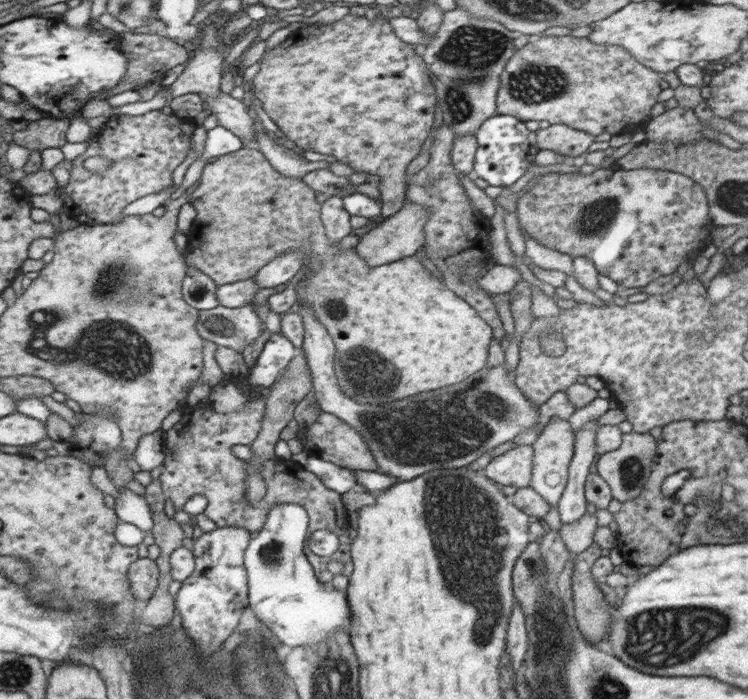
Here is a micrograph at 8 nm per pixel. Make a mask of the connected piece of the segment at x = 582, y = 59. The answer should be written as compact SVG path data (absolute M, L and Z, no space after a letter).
M572 35L565 36L546 36L532 38L524 47L517 49L516 53L508 59L502 74L500 75L500 86L497 95L497 114L511 114L526 122L527 120L547 120L550 124L565 124L576 130L582 130L598 136L608 132L611 135L618 135L621 130L624 130L628 124L636 124L650 117L650 112L654 105L658 103L658 96L662 92L660 81L663 78L658 71L652 70L642 63L638 62L630 52L618 45L602 45L596 44L588 37L578 38Z

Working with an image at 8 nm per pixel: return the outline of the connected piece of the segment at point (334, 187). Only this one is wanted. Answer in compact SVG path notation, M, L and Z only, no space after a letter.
M329 168L312 170L304 174L302 180L316 193L324 192L329 197L345 197L357 192L356 184L349 184L346 176L337 176Z

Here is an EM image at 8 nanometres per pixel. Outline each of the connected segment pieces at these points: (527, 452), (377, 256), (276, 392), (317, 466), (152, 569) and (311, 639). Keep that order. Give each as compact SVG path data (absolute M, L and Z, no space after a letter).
M518 445L492 457L483 473L494 483L519 489L531 486L533 462L534 448L530 445Z
M406 201L404 206L394 215L378 219L378 225L360 237L360 241L356 245L356 254L360 258L364 258L370 268L415 256L426 239L424 223L428 221L428 217L430 217L430 210L426 206Z
M298 354L294 356L290 363L284 367L281 374L274 381L274 384L270 386L270 395L266 399L265 414L263 417L262 425L258 433L257 438L252 441L249 446L252 450L252 458L247 461L248 464L248 476L246 476L246 501L248 503L256 503L266 495L266 480L260 476L260 467L264 461L272 460L275 456L274 451L278 449L281 441L279 433L287 428L292 421L295 407L297 404L312 390L311 372L307 366L305 355Z
M304 450L293 454L290 459L301 464L308 472L316 474L329 489L338 491L340 494L350 489L361 490L360 484L356 482L354 471L346 467L337 466L318 456L310 456Z
M140 557L130 569L128 579L131 582L132 594L136 594L136 598L140 598L140 601L147 602L158 588L158 564L148 557Z
M276 503L268 511L268 517L262 529L252 535L252 540L250 539L243 558L248 577L249 607L273 632L280 645L287 644L296 647L328 644L328 641L335 640L341 634L342 629L347 631L350 628L352 614L350 614L346 594L342 594L330 584L320 582L302 551L308 532L307 528L308 515L304 510L304 505Z

